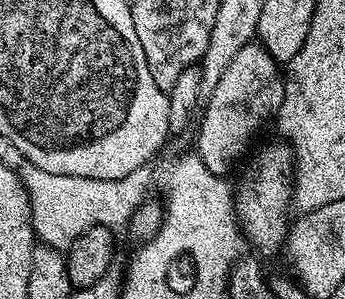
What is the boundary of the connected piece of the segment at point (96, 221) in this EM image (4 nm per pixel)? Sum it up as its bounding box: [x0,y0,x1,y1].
[19,162,149,252]

